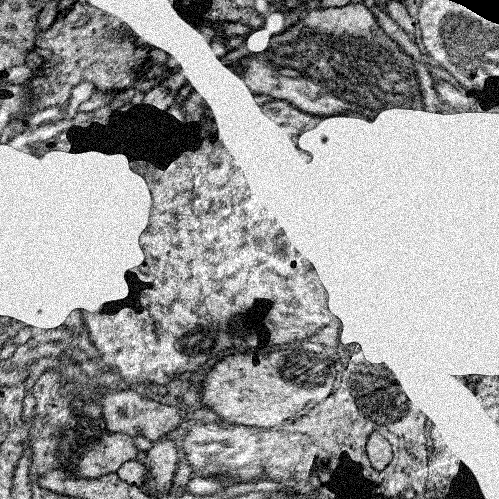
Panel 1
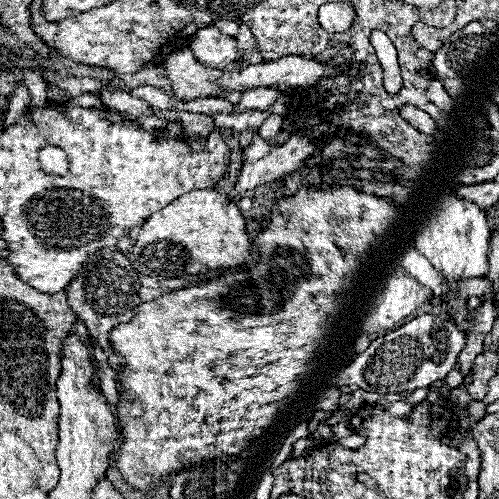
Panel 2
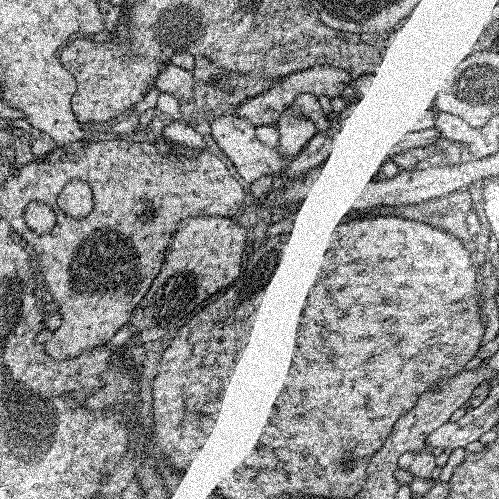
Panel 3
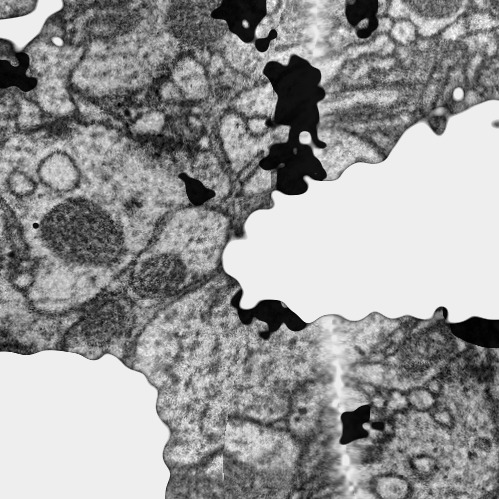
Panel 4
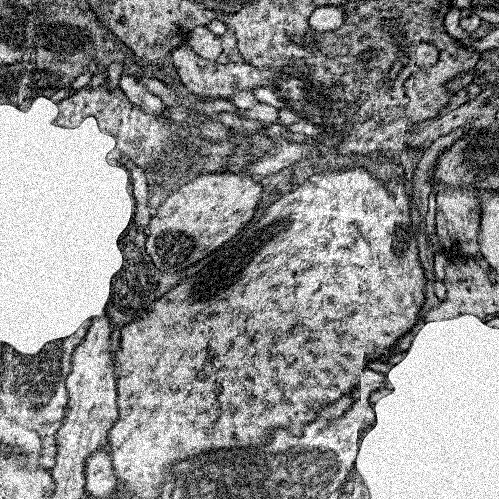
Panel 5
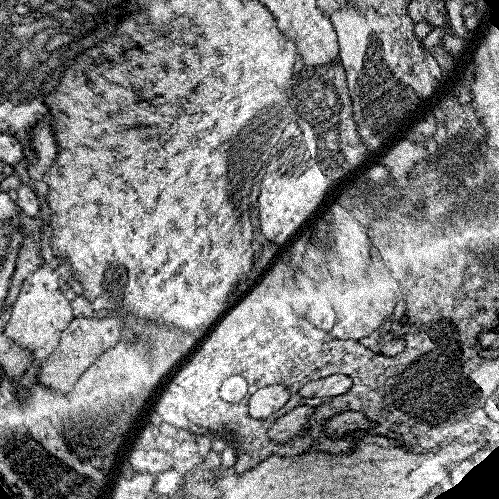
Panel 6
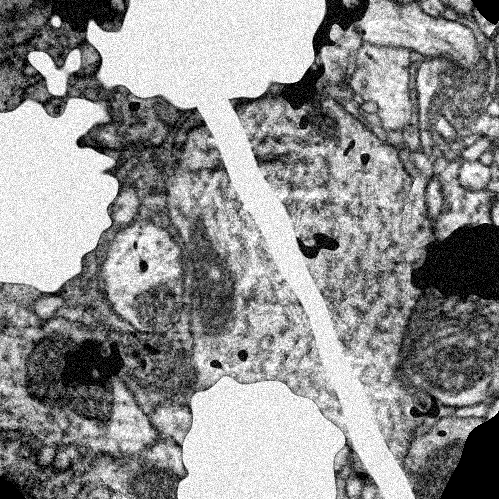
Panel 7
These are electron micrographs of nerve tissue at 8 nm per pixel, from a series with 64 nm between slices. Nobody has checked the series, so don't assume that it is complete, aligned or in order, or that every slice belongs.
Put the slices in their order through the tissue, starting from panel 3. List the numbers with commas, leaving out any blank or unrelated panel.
3, 4, 1, 2, 5, 7, 6

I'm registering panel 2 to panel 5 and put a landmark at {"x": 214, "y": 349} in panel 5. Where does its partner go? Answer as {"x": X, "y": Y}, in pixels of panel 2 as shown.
{"x": 230, "y": 365}

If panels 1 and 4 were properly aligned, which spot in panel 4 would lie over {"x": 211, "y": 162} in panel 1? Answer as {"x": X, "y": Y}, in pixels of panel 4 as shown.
{"x": 285, "y": 384}

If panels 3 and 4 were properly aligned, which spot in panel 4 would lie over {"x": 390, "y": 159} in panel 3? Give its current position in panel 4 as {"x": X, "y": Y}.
{"x": 342, "y": 73}

